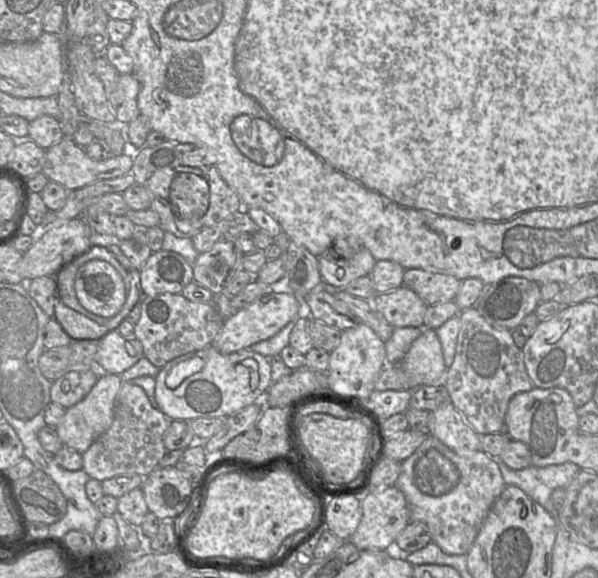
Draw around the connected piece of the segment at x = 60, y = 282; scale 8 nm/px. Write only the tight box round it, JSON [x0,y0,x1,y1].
[55,257,109,324]

